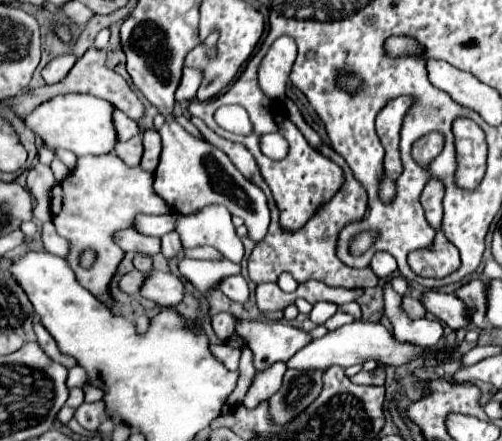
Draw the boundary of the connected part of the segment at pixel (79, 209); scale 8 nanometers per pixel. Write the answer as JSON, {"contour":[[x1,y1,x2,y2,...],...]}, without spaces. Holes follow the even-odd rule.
{"contour":[[115,153,101,155,99,163,93,163,95,157,79,157,75,169,49,191,51,221,57,233,71,241,71,253,67,261,77,275,77,281,89,289,105,307,113,307,109,285,117,273,119,263,125,257,125,251,115,245,115,233,121,229,135,227,135,215,165,215,169,205,153,191,153,173,143,171,141,167,127,167],[83,251,95,251,95,261,91,267,81,267]]}

